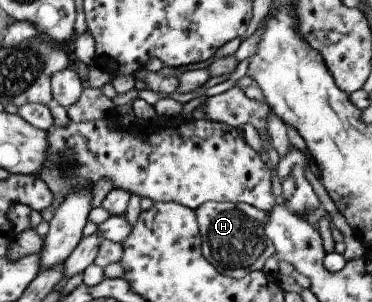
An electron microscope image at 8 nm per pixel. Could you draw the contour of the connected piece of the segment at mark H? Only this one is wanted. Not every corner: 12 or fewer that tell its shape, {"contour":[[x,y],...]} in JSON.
{"contour":[[246,203],[195,211],[204,258],[223,275],[262,271],[268,213]]}

